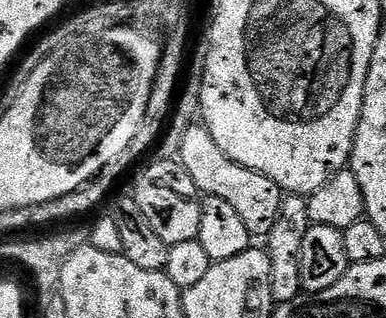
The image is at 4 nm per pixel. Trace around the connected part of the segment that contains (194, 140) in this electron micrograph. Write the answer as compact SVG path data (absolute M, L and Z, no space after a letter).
M200 122L191 124L182 133L179 162L191 181L195 181L202 196L219 197L231 204L235 213L239 213L243 225L247 225L250 236L267 237L271 233L271 225L275 225L275 217L279 217L279 205L283 198L281 187L275 185L275 181L231 161L231 157L215 145L215 137L211 137L209 130Z

